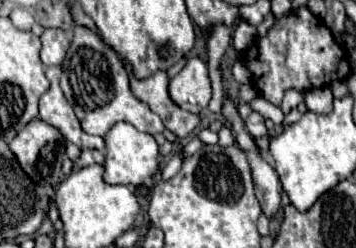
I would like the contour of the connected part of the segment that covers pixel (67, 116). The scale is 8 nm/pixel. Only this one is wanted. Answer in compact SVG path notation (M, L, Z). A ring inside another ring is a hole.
M47 67L47 79L51 81L49 91L39 99L39 117L47 121L49 125L55 125L67 141L75 143L81 149L105 149L103 137L93 137L87 135L81 129L79 119L73 113L73 107L67 103L61 87L59 87L59 77L61 77L61 67Z

